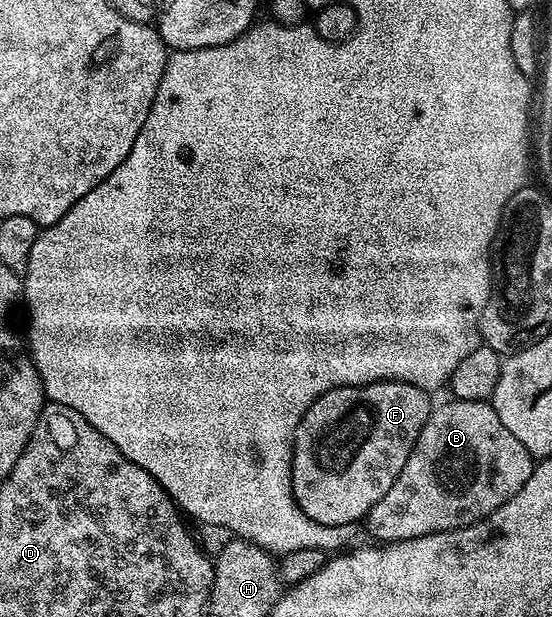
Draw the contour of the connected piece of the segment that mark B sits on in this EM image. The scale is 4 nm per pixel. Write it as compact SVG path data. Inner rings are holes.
M448 401L430 414L427 424L423 424L423 432L419 432L419 440L415 440L411 456L407 456L407 464L403 464L403 472L387 488L387 496L369 510L363 526L369 529L373 537L370 539L388 544L470 526L507 504L527 484L535 465L533 454L515 440L515 435L499 420L495 408L489 402Z

